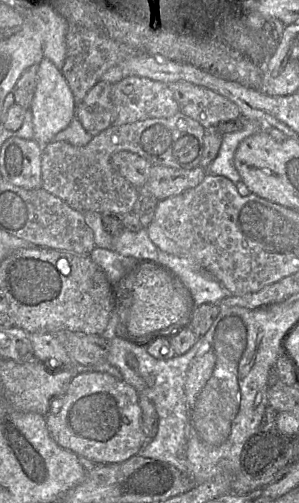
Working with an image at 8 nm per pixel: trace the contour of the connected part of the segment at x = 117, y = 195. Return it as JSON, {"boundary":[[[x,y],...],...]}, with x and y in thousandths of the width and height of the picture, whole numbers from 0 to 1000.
{"boundary":[[[599,221],[565,235],[371,249],[311,270],[284,290],[247,290],[221,280],[171,280],[140,290],[140,374],[271,423],[318,419],[338,425],[418,425],[445,417],[468,378],[375,332],[375,308],[398,300],[435,300],[508,328],[642,336],[676,320],[686,260],[666,243]]]}

